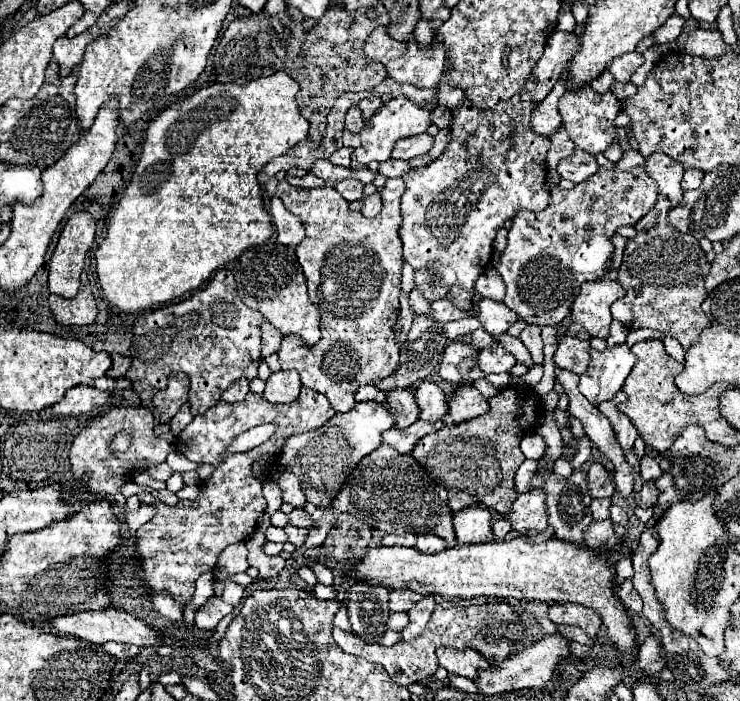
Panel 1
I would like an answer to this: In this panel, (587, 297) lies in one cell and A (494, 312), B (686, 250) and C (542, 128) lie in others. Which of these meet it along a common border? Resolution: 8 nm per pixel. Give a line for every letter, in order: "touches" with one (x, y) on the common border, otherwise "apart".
A: apart
B: touches (619, 298)
C: apart

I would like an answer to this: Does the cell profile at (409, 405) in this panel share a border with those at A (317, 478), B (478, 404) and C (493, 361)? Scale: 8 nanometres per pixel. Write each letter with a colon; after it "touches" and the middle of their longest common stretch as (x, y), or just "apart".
A: touches (392, 412)
B: apart
C: apart

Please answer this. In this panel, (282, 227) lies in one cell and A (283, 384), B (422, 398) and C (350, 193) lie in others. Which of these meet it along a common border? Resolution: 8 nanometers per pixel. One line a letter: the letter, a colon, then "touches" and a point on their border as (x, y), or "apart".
A: apart
B: apart
C: apart

